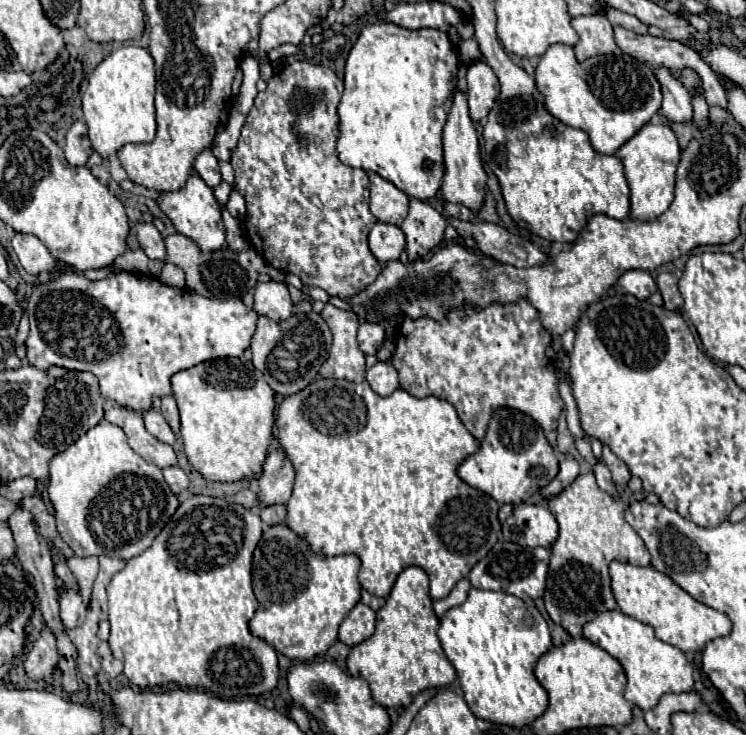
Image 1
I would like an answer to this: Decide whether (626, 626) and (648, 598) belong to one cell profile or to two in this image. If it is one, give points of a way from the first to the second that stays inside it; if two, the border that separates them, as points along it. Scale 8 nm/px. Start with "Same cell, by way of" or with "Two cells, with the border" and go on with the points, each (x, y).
Two cells, with the border (617, 608), (624, 615), (628, 615), (628, 617), (632, 617), (632, 619), (652, 627), (660, 641), (674, 645), (678, 649)

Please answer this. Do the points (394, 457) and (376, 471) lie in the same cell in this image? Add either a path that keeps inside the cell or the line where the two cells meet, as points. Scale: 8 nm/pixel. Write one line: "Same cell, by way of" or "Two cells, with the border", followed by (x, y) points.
Same cell, by way of (391, 468)

